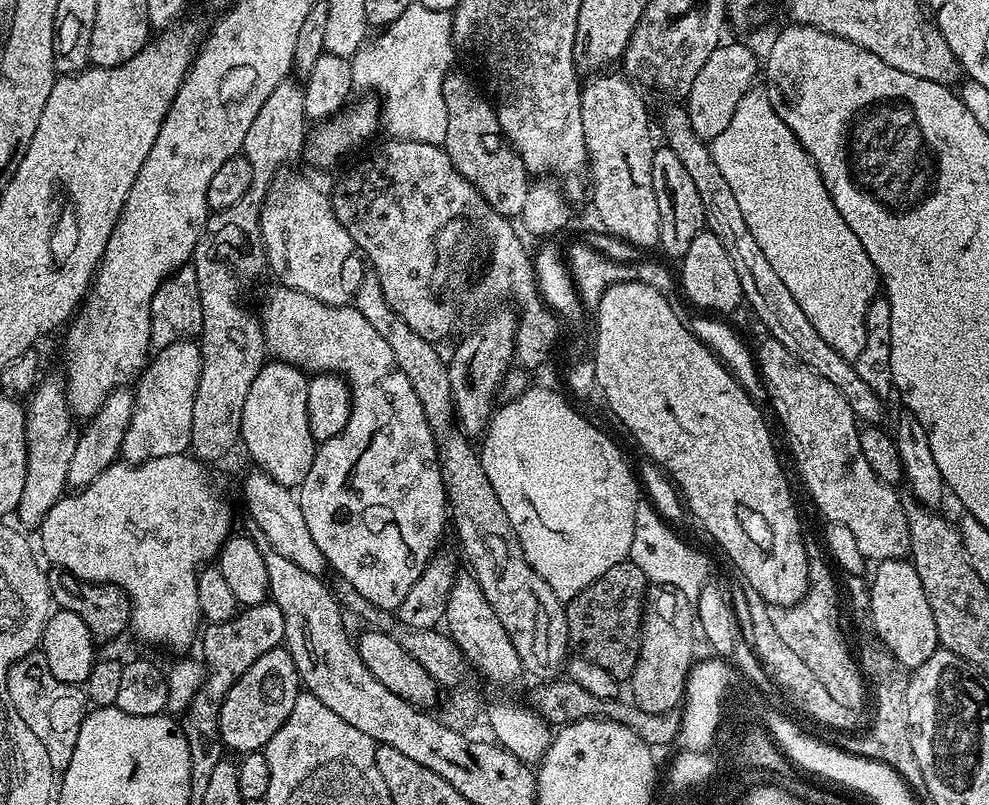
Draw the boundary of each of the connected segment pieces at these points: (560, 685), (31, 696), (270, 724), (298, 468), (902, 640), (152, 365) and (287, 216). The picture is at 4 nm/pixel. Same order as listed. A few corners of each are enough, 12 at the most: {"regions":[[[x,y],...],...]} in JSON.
{"regions":[[[567,678],[541,685],[534,706],[562,726],[602,717],[651,748],[679,737],[682,706],[650,714],[622,698],[597,698]],[[44,655],[9,668],[8,693],[53,769],[74,758],[90,708]],[[287,647],[262,654],[220,707],[220,743],[259,752],[302,685]],[[265,363],[242,406],[242,448],[293,490],[318,441],[309,377]],[[908,558],[870,580],[873,629],[901,668],[940,643]],[[195,339],[149,359],[120,456],[183,456],[202,374]],[[285,171],[260,208],[267,267],[348,304],[354,253],[327,191]]]}

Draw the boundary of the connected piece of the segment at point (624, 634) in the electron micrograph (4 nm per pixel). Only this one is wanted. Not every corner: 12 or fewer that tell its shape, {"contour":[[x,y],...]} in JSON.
{"contour":[[627,559],[567,601],[575,655],[631,681],[649,587]]}

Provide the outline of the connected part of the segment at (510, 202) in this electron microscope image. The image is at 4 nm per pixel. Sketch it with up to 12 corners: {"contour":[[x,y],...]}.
{"contour":[[449,71],[444,153],[501,215],[516,218],[530,173],[493,101]]}

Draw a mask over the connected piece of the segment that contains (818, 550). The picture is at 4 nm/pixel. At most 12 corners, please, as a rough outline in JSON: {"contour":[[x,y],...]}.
{"contour":[[809,542],[812,593],[772,612],[829,698],[864,704],[866,677],[840,629],[836,580]]}

